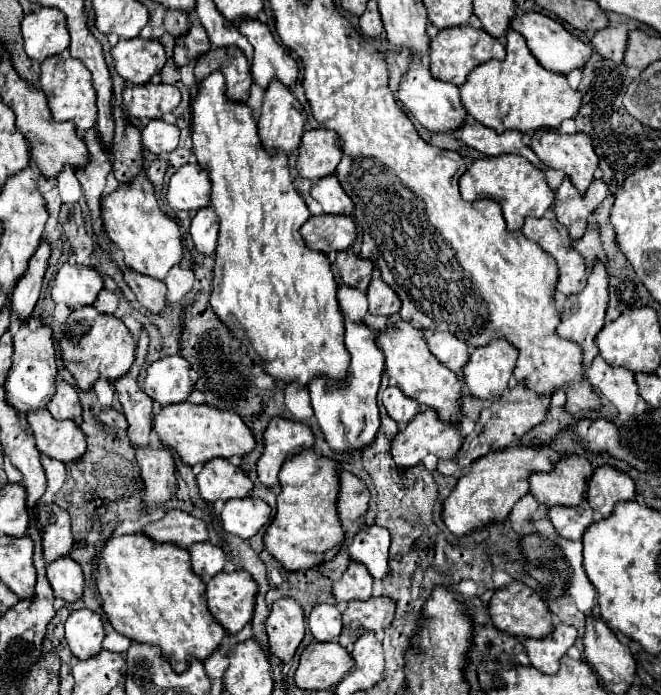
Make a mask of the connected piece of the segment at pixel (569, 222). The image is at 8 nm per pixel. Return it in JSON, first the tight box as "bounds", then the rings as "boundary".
{"bounds":[554,177,608,239],"boundary":[[[564,177],[562,185],[554,195],[554,211],[556,219],[570,231],[572,239],[580,239],[586,231],[588,215],[602,203],[608,195],[608,185],[602,179],[594,179],[584,195],[580,195],[574,185]]]}

